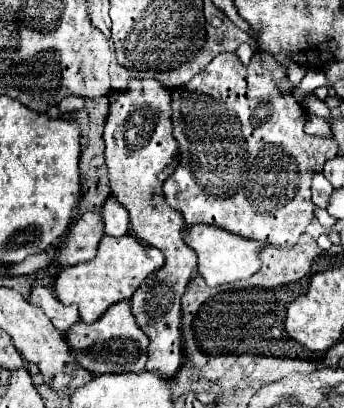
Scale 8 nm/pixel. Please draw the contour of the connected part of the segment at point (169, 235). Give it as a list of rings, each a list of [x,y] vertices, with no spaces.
[[[129,80],[127,88],[123,92],[119,92],[119,96],[111,98],[111,108],[109,108],[109,116],[105,122],[105,162],[109,168],[109,180],[111,180],[111,192],[113,198],[119,200],[127,212],[129,212],[129,234],[139,238],[141,242],[159,248],[165,256],[167,262],[161,270],[157,270],[155,274],[151,274],[147,278],[147,282],[143,282],[143,286],[139,286],[139,290],[131,296],[131,306],[135,310],[135,318],[139,322],[139,326],[143,326],[143,330],[147,330],[147,336],[151,338],[151,346],[149,346],[149,360],[145,370],[159,370],[161,374],[165,374],[167,378],[175,378],[175,374],[179,372],[181,364],[183,364],[183,352],[181,352],[181,332],[179,332],[179,324],[181,324],[181,296],[193,276],[193,272],[197,272],[197,254],[193,248],[189,248],[185,244],[185,236],[189,232],[189,226],[185,224],[183,216],[179,214],[179,210],[171,208],[165,202],[163,196],[163,182],[173,174],[175,166],[177,166],[177,158],[179,158],[179,144],[173,138],[173,124],[171,124],[171,92],[169,86],[159,82],[159,80]]]

